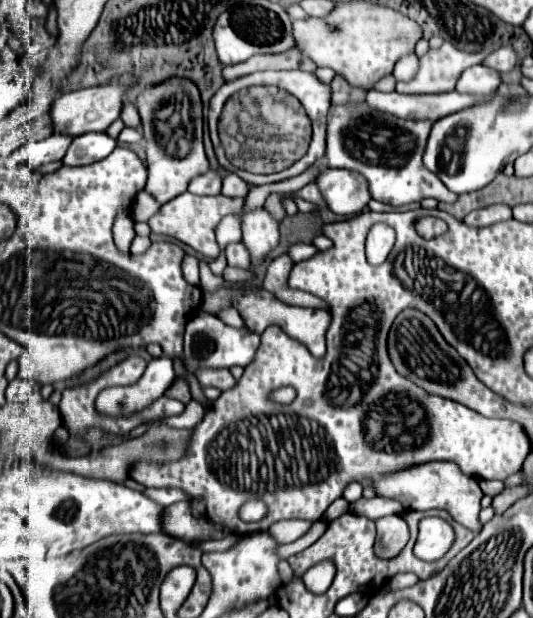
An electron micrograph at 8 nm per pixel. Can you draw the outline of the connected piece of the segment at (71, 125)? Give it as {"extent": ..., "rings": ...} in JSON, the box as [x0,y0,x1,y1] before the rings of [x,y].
{"extent":[50,77,134,137],"rings":[[[120,77],[118,83],[110,81],[106,85],[98,85],[98,87],[88,87],[88,89],[78,89],[78,91],[68,91],[62,93],[54,105],[54,111],[50,111],[50,119],[54,123],[54,133],[58,135],[70,135],[70,137],[78,137],[84,133],[96,133],[96,131],[106,131],[108,125],[118,119],[120,109],[122,109],[122,95],[126,85],[134,81],[132,77]]]}

